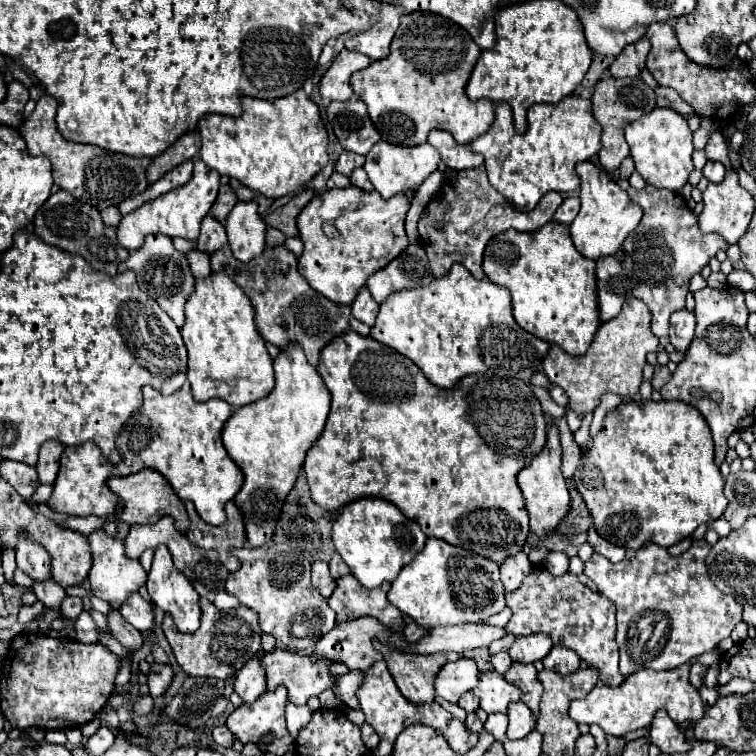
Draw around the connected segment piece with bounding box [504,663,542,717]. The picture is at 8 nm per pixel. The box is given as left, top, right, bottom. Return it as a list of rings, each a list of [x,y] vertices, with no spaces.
[[[512,663],[510,669],[504,673],[506,681],[510,681],[512,685],[522,689],[522,701],[534,711],[534,715],[538,717],[538,703],[540,703],[540,695],[542,695],[542,685],[536,679],[536,667],[534,665],[526,665],[526,663]]]

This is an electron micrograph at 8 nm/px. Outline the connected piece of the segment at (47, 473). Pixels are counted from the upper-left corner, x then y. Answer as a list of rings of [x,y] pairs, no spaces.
[[[46,441],[40,447],[40,457],[38,457],[38,463],[36,463],[36,471],[38,471],[40,483],[52,485],[56,481],[62,451],[64,451],[64,447],[58,441]]]

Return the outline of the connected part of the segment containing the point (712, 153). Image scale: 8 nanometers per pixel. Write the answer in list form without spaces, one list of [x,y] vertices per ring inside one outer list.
[[[719,130],[712,131],[708,145],[706,146],[705,153],[707,159],[710,161],[720,161],[724,164],[727,171],[734,170],[728,158],[727,145],[724,138],[722,138],[722,132]]]

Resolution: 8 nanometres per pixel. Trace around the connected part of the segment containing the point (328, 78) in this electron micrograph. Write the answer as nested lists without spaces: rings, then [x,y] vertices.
[[[348,49],[340,51],[320,81],[320,95],[330,101],[348,101],[354,95],[350,87],[350,75],[354,71],[366,69],[368,65],[370,59],[362,53]]]

